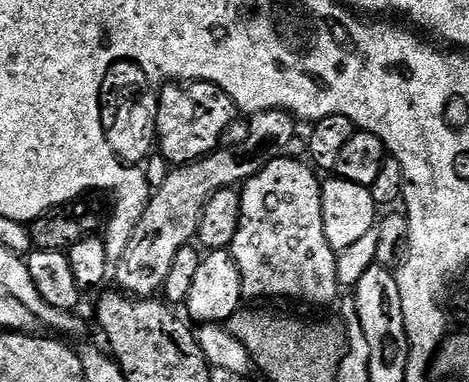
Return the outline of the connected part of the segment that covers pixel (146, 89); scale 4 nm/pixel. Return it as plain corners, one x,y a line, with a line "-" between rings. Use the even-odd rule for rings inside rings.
120,65
111,72
110,78
100,90
100,120
110,149
122,163
140,165
153,154
157,146
156,126
160,97
153,80
142,68
135,65

